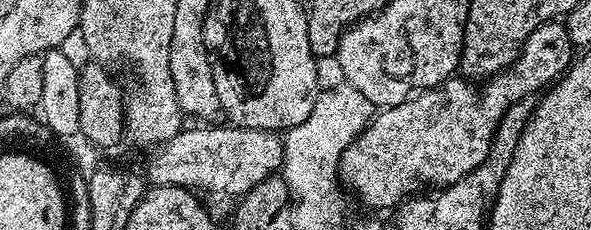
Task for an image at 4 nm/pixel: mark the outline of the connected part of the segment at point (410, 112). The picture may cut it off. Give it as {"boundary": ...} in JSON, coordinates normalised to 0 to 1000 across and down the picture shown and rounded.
{"boundary":[[[936,83],[927,104],[909,113],[909,130],[895,148],[895,165],[878,213],[878,239],[870,270],[839,330],[829,335],[812,378],[819,378],[812,400],[804,387],[809,378],[802,361],[783,339],[765,339],[738,383],[717,383],[701,404],[684,452],[646,474],[616,557],[614,578],[580,657],[574,709],[579,796],[592,830],[594,817],[601,830],[602,861],[618,900],[662,913],[697,843],[716,826],[707,817],[716,817],[721,800],[729,813],[724,822],[748,826],[758,800],[792,778],[821,704],[853,496],[875,439],[904,422],[914,391],[937,365],[966,291],[966,226],[970,230],[970,196],[959,143],[958,100]]]}

